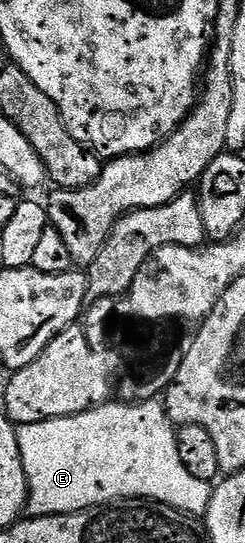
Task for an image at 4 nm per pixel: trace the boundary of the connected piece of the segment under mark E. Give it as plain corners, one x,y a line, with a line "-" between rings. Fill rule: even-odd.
153,397
143,401
109,401
70,417
54,417
37,423
21,423
16,427
16,440
22,457
22,469
28,482
29,516
69,515
88,507
139,499
164,503
193,517
204,517
214,490
212,483
198,481
182,465
176,444
177,428
164,409
163,402

